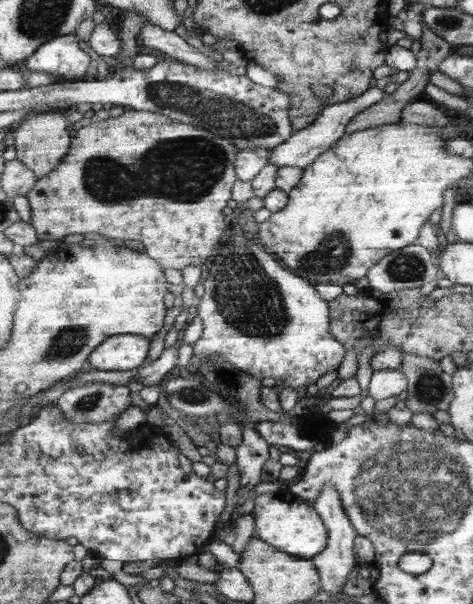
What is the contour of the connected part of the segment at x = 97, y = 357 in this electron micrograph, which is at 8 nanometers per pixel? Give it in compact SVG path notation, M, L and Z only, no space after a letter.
M114 335L93 351L89 362L97 370L131 371L146 363L149 349L151 340L144 335Z

